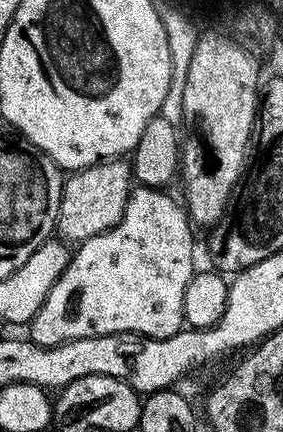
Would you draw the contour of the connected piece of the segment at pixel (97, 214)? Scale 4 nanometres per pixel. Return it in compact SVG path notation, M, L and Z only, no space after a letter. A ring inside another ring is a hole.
M123 157L105 159L81 171L70 172L63 181L59 216L55 222L58 234L67 241L84 241L113 229L123 220L132 190L131 164Z

